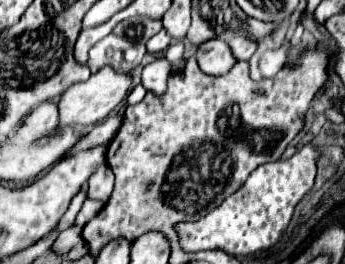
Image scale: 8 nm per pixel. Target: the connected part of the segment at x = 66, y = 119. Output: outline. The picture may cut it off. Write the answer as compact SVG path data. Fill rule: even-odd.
M103 68L97 74L91 74L87 82L73 84L59 100L59 124L61 128L65 126L93 126L99 120L105 120L115 106L123 100L123 96L131 88L131 78L129 74L119 74L113 68Z

